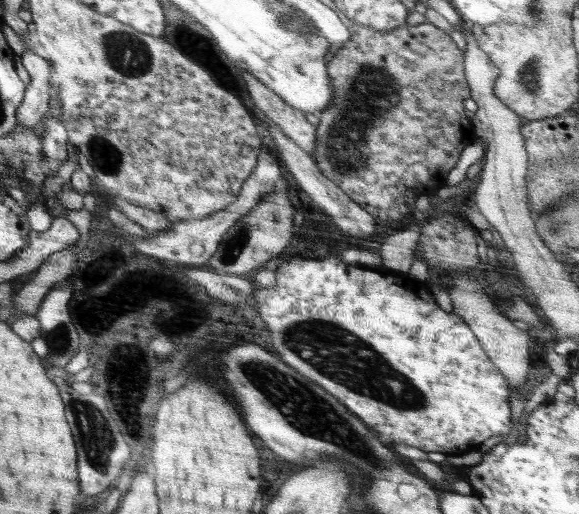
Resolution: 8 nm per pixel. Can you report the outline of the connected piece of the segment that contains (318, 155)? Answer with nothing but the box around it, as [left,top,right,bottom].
[312,21,478,222]

